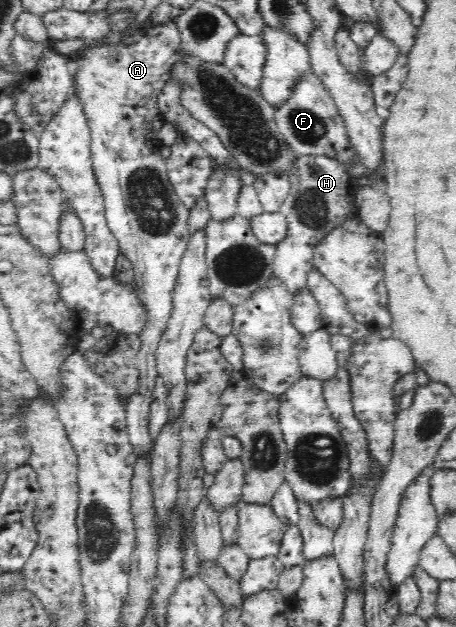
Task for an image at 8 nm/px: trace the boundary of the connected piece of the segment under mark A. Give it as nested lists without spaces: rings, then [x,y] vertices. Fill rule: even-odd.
[[[174,21],[146,25],[129,34],[118,46],[92,45],[84,48],[84,53],[76,56],[71,62],[77,97],[84,107],[91,137],[91,158],[93,170],[101,188],[105,203],[105,216],[108,227],[118,240],[120,251],[130,260],[135,273],[135,287],[140,303],[144,306],[148,325],[142,333],[137,334],[141,346],[136,353],[135,364],[139,369],[139,390],[129,397],[125,405],[127,430],[134,454],[150,456],[155,441],[149,432],[152,392],[156,378],[159,376],[156,365],[156,349],[162,334],[167,329],[169,317],[173,310],[173,291],[179,274],[179,265],[190,241],[189,209],[182,207],[174,187],[168,178],[168,170],[157,134],[165,125],[165,118],[160,112],[157,97],[160,91],[172,79],[172,65],[183,56],[181,37]]]

